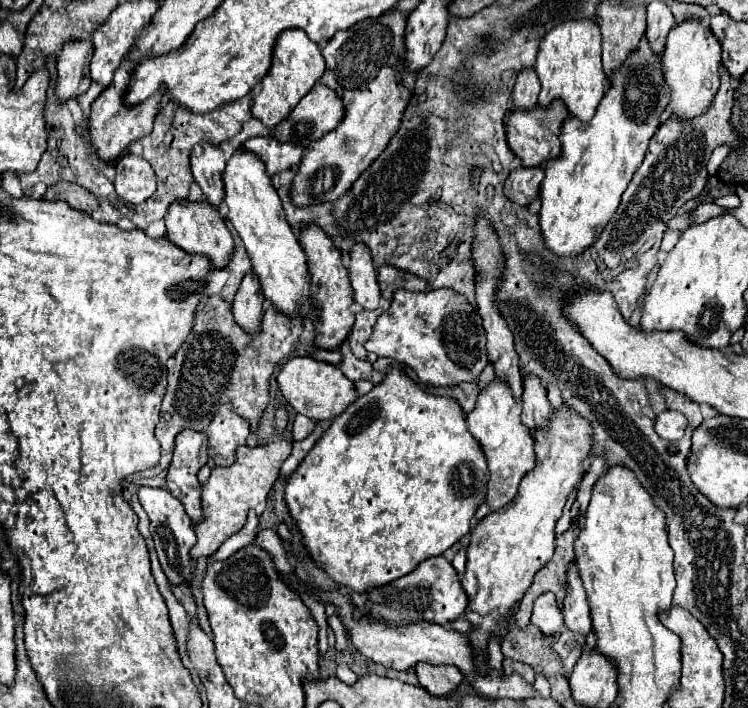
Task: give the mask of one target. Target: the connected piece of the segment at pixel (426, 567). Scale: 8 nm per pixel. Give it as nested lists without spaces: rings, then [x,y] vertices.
[[[435,556],[421,562],[417,570],[409,574],[409,588],[397,590],[395,584],[387,584],[387,586],[379,586],[371,590],[365,612],[379,620],[387,620],[395,624],[427,620],[427,622],[447,626],[457,616],[463,616],[465,608],[467,608],[467,594],[463,592],[459,584],[457,572],[451,568],[449,560],[445,560],[443,556]]]

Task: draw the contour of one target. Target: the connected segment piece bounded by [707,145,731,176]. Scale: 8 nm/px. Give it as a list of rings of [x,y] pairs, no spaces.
[[[727,145],[719,146],[713,151],[709,161],[707,162],[709,176],[717,175],[721,162],[723,162],[723,160],[729,155],[730,152],[731,149]]]

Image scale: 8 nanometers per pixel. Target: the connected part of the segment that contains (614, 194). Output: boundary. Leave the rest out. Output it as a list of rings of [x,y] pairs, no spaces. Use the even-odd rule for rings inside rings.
[[[643,38],[639,52],[627,60],[627,68],[615,76],[615,84],[597,106],[593,122],[579,124],[579,120],[571,120],[569,116],[567,124],[563,124],[559,136],[563,160],[547,164],[545,174],[543,168],[517,168],[507,176],[503,192],[515,204],[527,206],[541,196],[539,226],[545,248],[555,256],[579,256],[599,238],[615,214],[621,194],[641,166],[649,140],[659,128],[659,116],[667,108],[667,92],[663,92],[663,70],[659,64],[661,56],[655,56]]]

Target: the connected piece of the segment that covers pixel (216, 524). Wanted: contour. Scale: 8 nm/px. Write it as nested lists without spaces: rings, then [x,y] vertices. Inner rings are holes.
[[[275,440],[269,444],[257,446],[257,448],[241,446],[237,450],[237,460],[233,466],[227,466],[227,468],[217,466],[211,470],[211,478],[203,486],[203,494],[201,494],[205,520],[199,522],[197,526],[193,526],[193,530],[197,534],[197,542],[191,548],[193,560],[197,560],[201,556],[211,556],[213,552],[217,552],[219,546],[229,536],[233,536],[235,532],[239,532],[245,526],[249,510],[253,510],[257,516],[261,516],[261,512],[265,510],[265,504],[267,504],[269,490],[273,488],[275,480],[279,478],[281,464],[289,458],[291,448],[293,448],[291,442],[287,442],[287,440]]]

